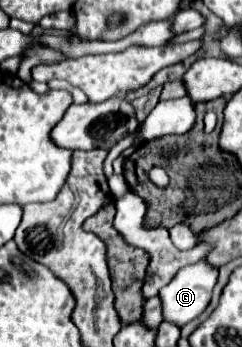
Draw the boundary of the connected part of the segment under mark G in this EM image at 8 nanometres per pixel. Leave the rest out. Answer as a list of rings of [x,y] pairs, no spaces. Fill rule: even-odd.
[[[207,262],[181,268],[177,276],[159,292],[163,320],[181,328],[197,318],[207,308],[215,282],[217,270]]]

